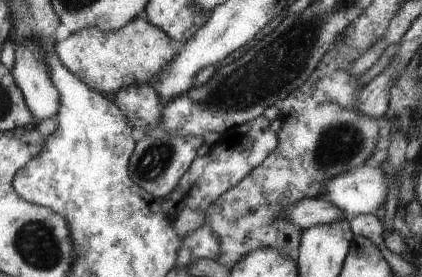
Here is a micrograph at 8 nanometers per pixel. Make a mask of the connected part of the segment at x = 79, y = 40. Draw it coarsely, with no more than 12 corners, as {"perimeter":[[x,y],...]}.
{"perimeter":[[143,16],[57,42],[68,70],[112,99],[177,58]]}

